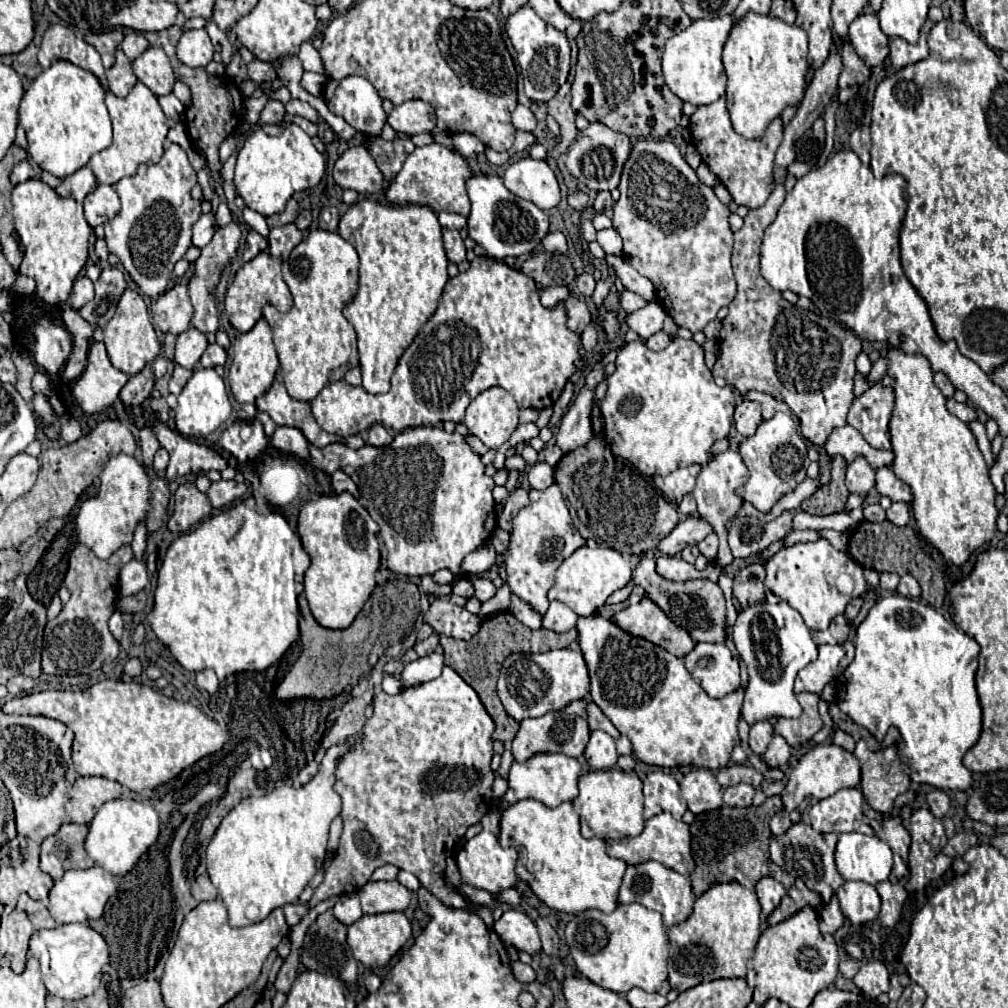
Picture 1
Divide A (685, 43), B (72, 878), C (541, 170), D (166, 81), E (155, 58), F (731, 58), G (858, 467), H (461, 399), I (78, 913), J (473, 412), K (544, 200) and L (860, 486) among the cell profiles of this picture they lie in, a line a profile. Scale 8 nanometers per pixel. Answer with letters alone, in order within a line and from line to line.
A
B I
C K
D E
F
G L
H
J

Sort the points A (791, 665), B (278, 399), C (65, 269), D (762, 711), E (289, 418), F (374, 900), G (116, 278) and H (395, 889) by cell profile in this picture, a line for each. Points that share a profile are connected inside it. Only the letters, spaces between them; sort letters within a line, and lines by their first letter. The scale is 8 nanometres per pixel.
A D
B E
C
F H
G

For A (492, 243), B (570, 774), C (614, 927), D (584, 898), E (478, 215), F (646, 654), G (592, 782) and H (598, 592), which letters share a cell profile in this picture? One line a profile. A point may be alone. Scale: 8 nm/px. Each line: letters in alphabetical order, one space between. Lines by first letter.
A E
B
C
D
F
G
H

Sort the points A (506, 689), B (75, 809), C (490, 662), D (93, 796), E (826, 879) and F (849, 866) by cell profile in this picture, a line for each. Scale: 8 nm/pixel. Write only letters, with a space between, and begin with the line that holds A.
A
B D
C
E
F

